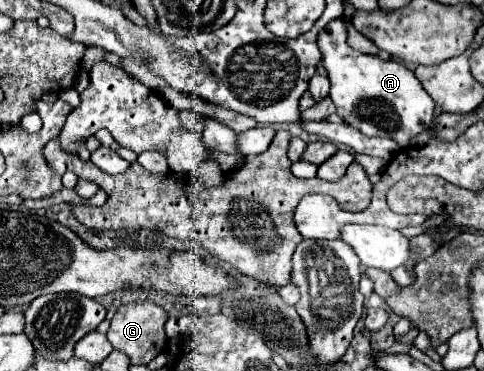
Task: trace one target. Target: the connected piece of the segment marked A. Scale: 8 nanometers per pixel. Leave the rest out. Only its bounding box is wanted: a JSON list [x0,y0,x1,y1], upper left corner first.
[317,17,433,147]

